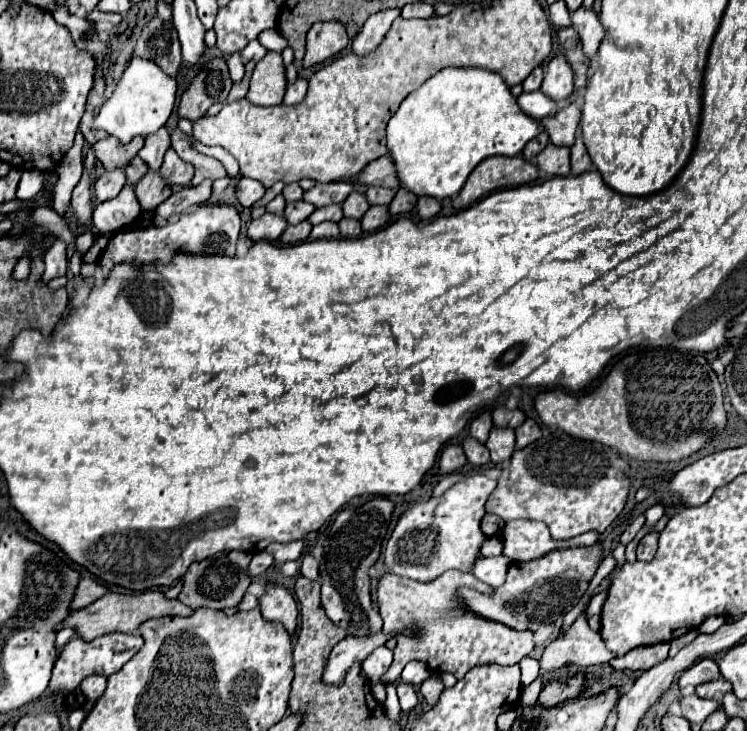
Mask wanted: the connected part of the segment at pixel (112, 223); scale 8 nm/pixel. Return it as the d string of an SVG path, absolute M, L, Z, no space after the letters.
M124 185L124 189L114 199L96 205L92 213L92 221L98 233L110 235L112 231L118 231L120 227L132 223L140 215L140 211L142 209L134 195L134 187Z

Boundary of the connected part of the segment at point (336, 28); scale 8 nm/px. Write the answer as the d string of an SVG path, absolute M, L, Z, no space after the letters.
M338 21L314 23L312 29L308 31L304 67L312 67L326 59L332 59L346 45L348 45L348 35L346 35L346 29L342 23L338 23Z

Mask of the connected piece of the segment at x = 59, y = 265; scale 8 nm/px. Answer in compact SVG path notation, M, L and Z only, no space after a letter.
M54 239L54 243L48 247L44 255L44 283L48 283L52 277L64 275L68 269L68 257L66 257L66 243L62 239Z

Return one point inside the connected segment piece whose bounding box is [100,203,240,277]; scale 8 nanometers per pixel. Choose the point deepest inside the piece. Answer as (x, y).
(212, 229)

